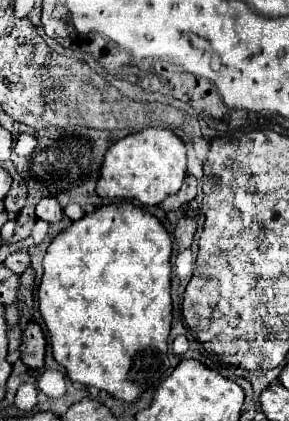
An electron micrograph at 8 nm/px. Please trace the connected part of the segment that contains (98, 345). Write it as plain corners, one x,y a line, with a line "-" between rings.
114,201
110,205
102,205
92,213
86,213
82,219
74,221
70,227
66,227
50,245
44,255
44,277
38,287
40,297
40,313
44,317
46,329
50,333
50,345
54,359
66,369
66,375
70,381
76,381
86,387
104,389
110,395
122,399
122,401
136,401
140,395
160,383
164,373
170,367
168,361
168,337
170,337
170,321
172,321
172,295
170,295
170,279
172,279
172,267
170,267
170,255
172,255
172,239
164,225
148,211
132,205
130,201

